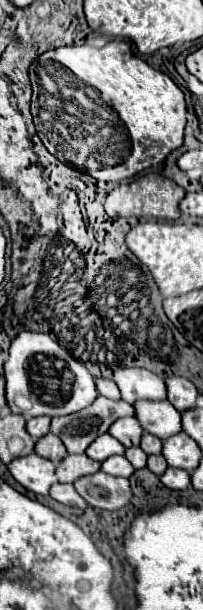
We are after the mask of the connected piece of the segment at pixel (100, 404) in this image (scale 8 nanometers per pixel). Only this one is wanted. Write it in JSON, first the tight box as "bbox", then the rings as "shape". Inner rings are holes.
{"bbox":[50,396,136,454],"shape":[[[98,396],[94,404],[90,404],[86,410],[52,418],[50,432],[56,434],[68,454],[84,454],[84,450],[102,434],[108,432],[108,428],[124,416],[136,416],[136,410],[132,404],[124,400],[108,400],[104,396]]]}

